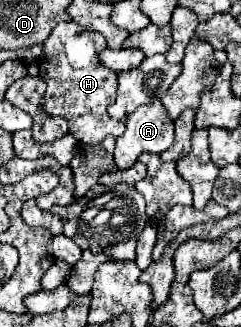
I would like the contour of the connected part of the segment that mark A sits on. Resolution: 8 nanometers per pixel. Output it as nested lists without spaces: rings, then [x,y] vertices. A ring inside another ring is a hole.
[[[151,100],[131,112],[125,126],[127,130],[117,138],[115,148],[115,164],[121,170],[133,166],[141,152],[161,154],[173,144],[173,120],[169,120],[161,100]]]

